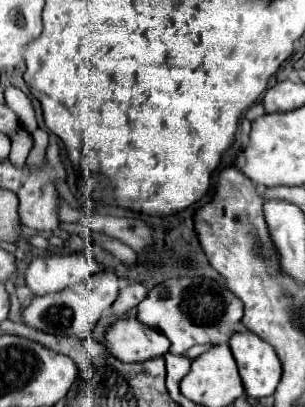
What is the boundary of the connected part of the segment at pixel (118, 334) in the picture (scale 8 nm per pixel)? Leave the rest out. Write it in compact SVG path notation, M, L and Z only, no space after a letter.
M119 319L105 331L103 345L109 355L123 363L147 361L169 351L169 341L137 319Z

